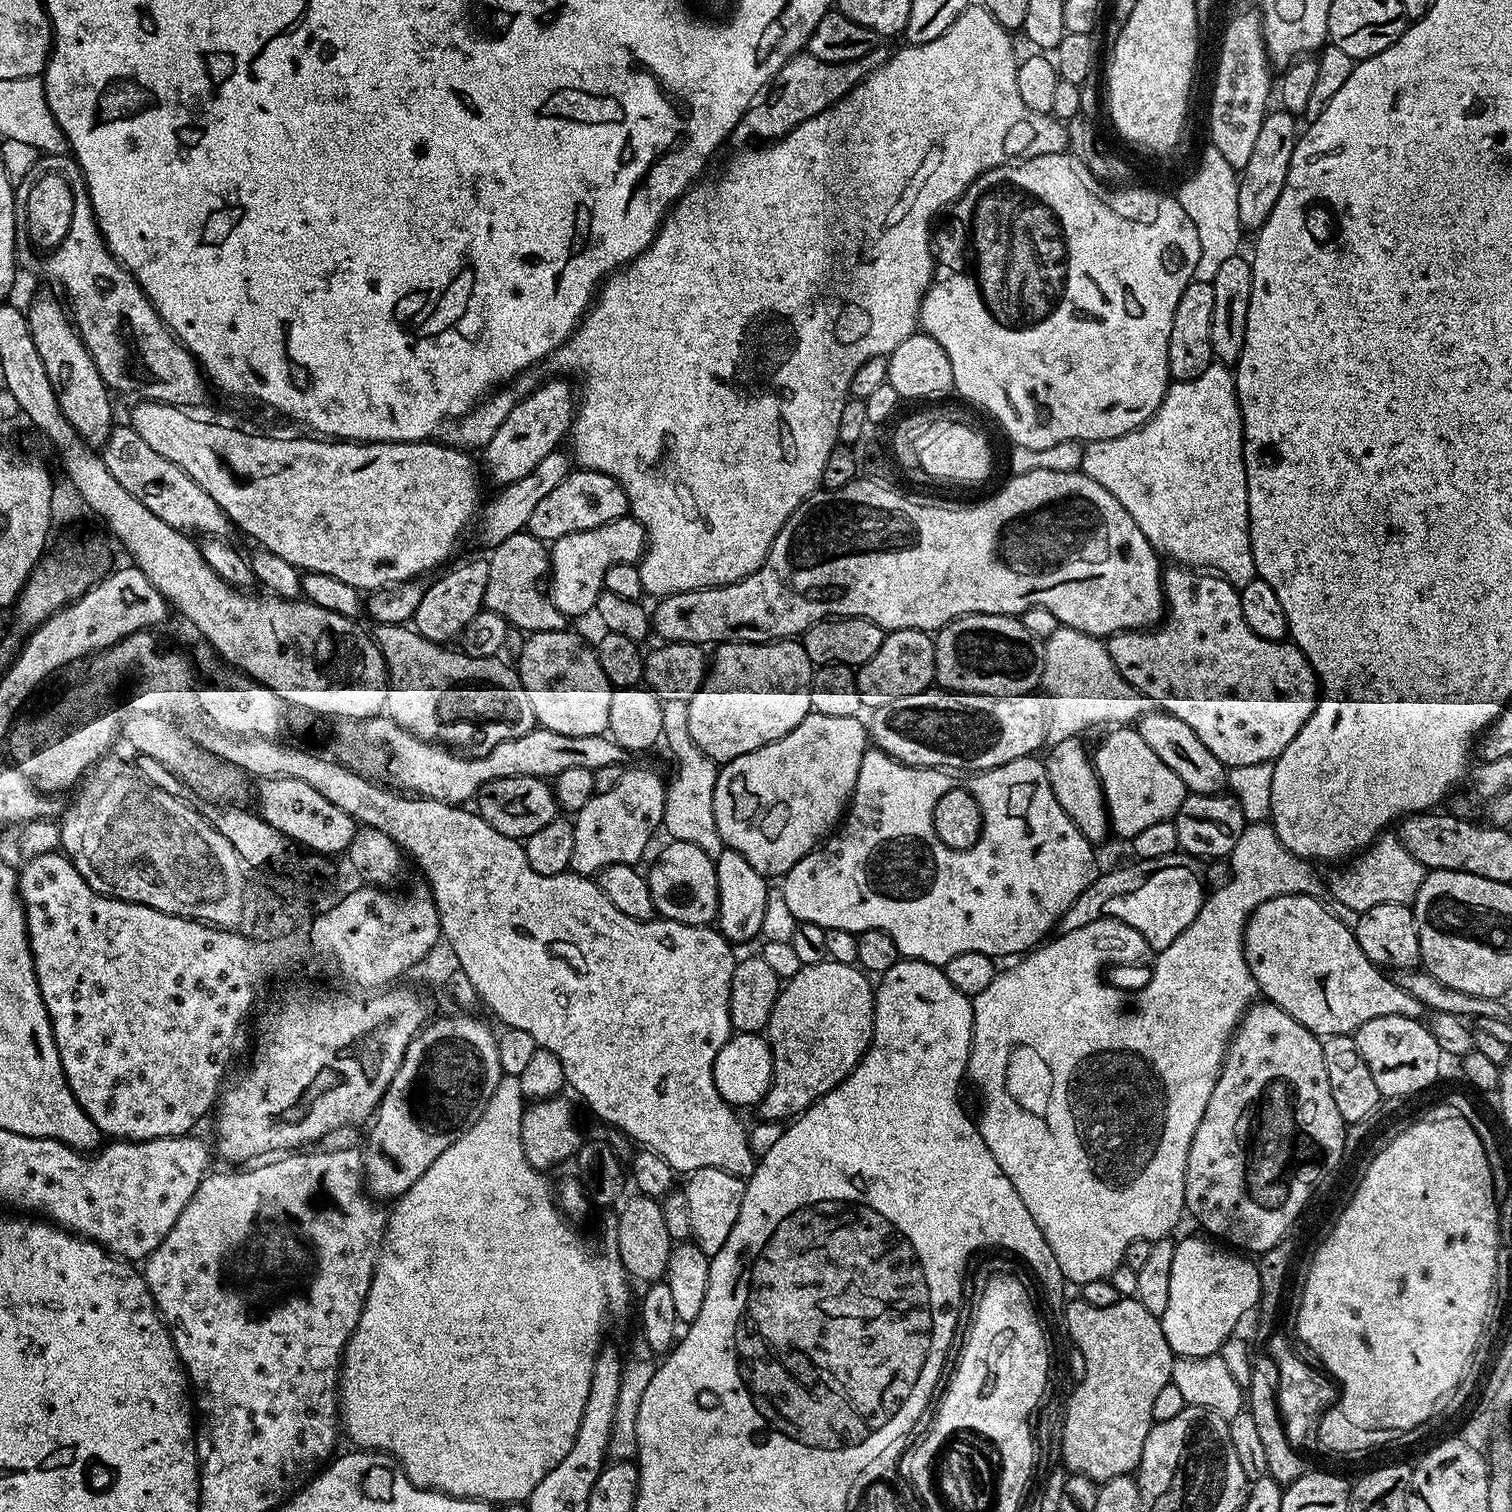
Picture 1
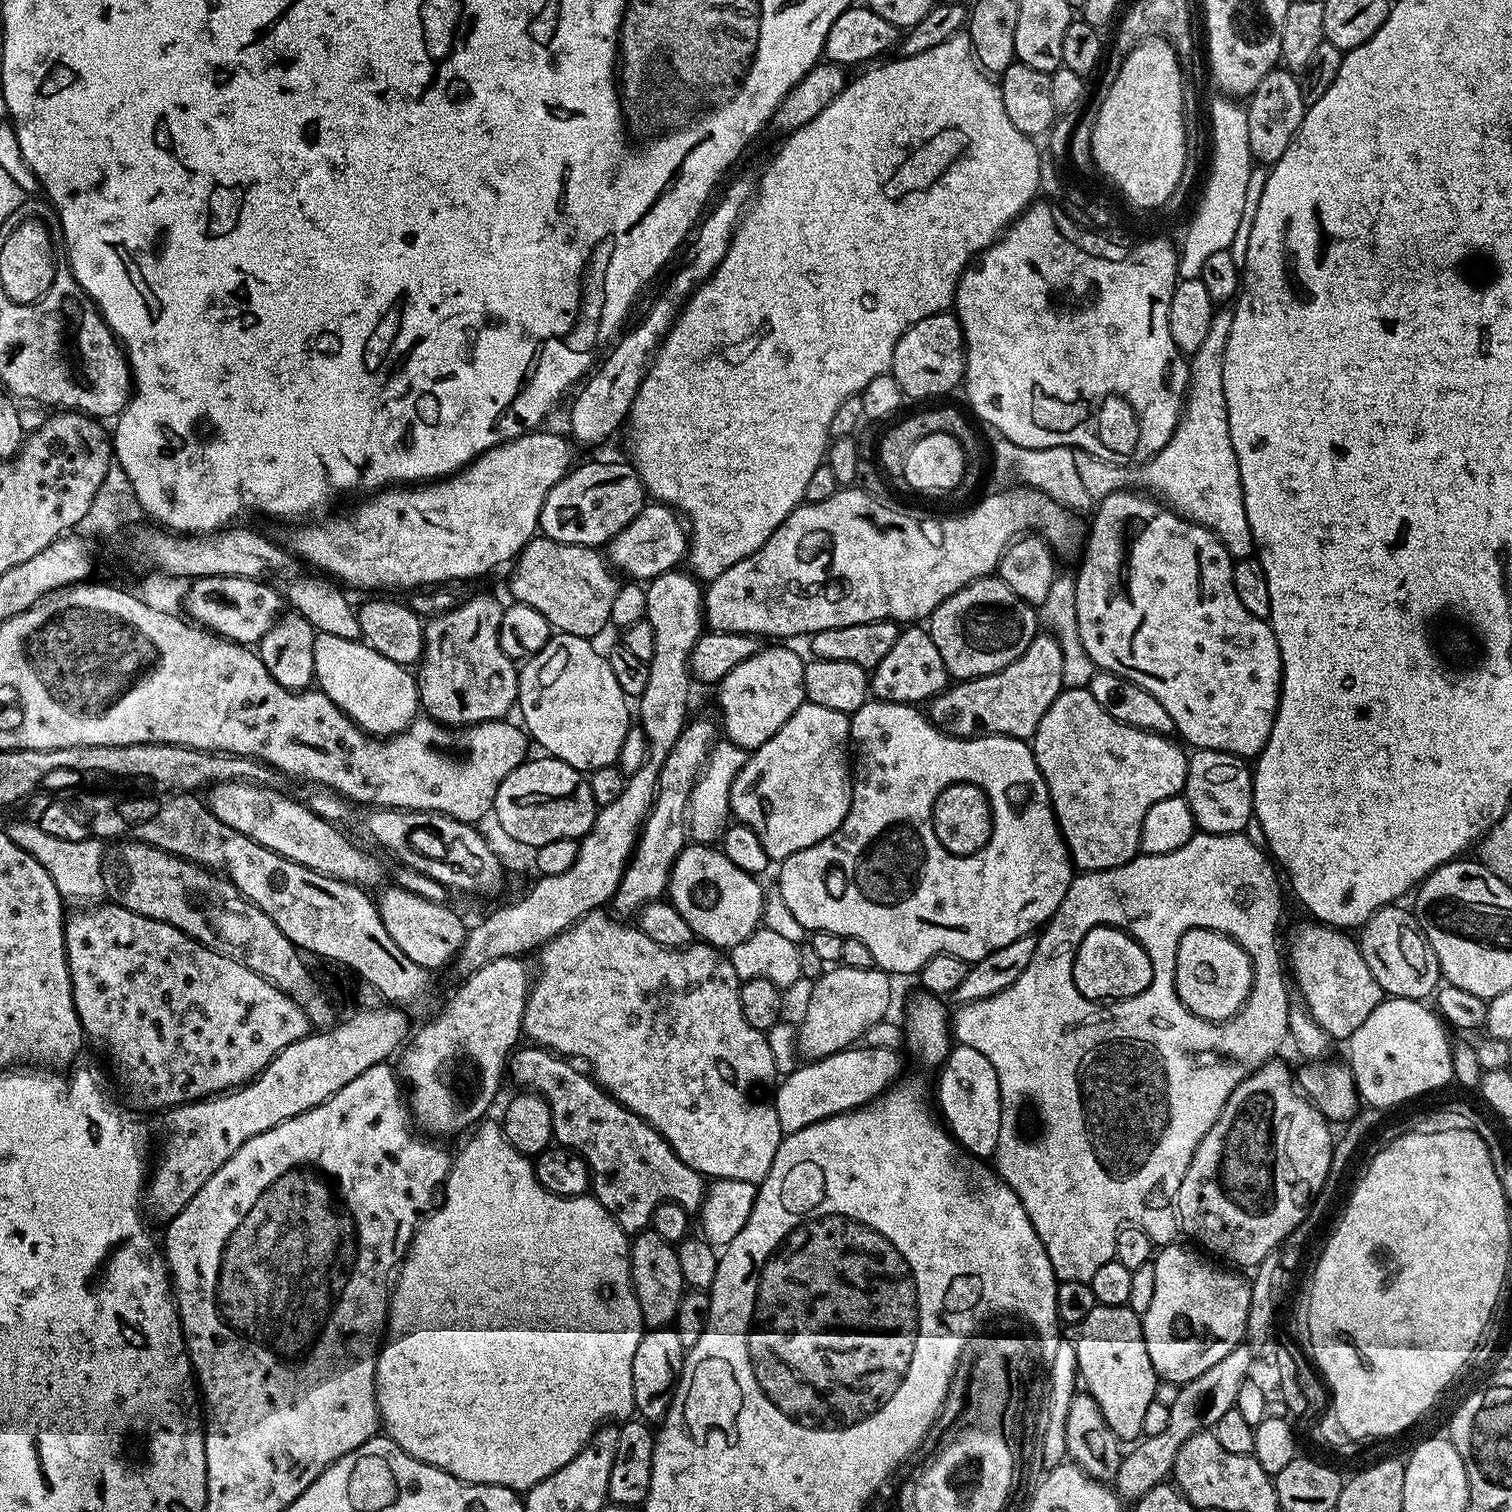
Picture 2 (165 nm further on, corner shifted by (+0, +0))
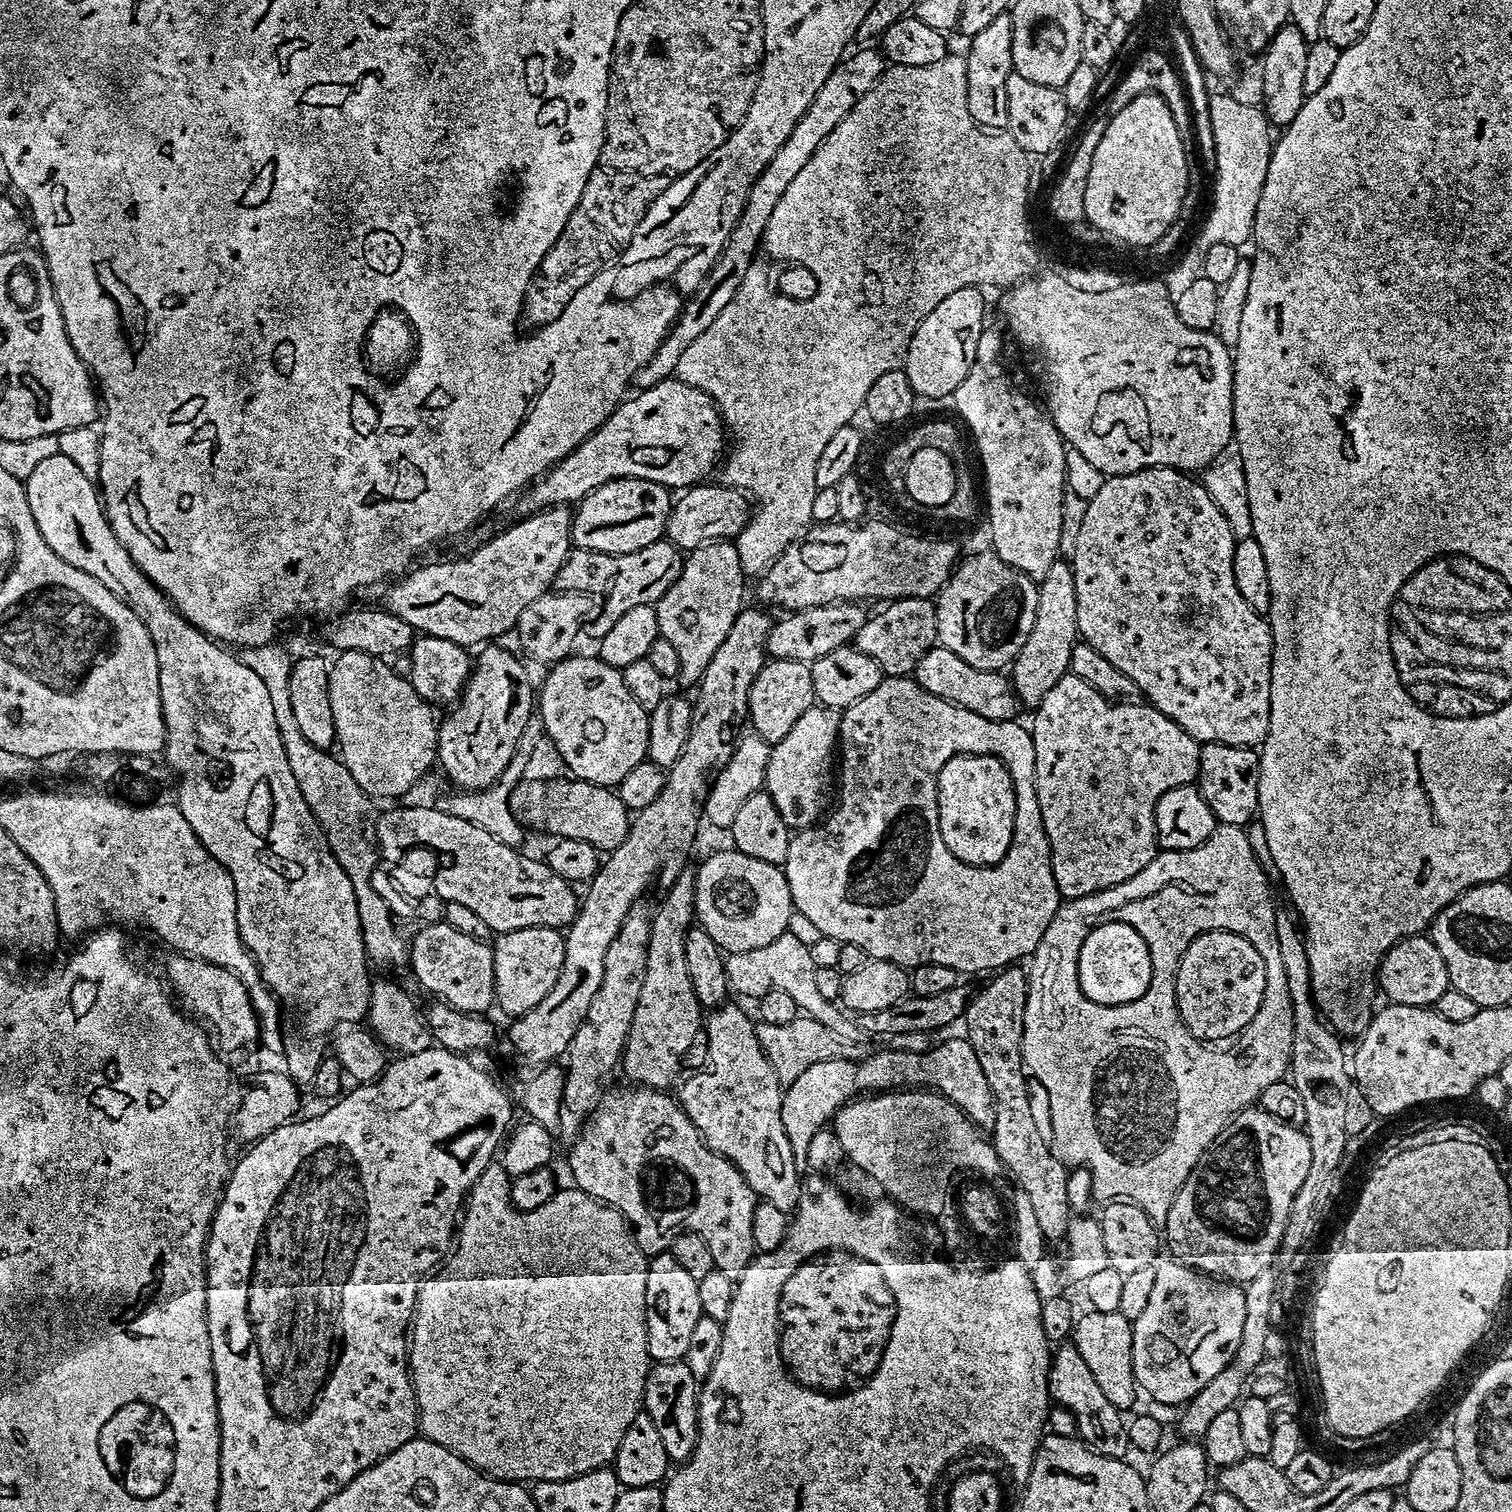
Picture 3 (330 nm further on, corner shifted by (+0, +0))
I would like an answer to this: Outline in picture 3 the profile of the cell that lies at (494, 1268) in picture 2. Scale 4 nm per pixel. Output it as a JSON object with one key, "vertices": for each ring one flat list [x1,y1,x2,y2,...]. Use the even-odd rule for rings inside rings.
{"vertices":[[496,1162,481,1170,480,1177,472,1183,463,1201,462,1215,446,1263,420,1281,420,1289,416,1291,416,1307,412,1309,406,1359,416,1395,418,1428,423,1439,438,1442,438,1446,446,1446,446,1450,458,1454,467,1464,473,1464,479,1472,496,1480,569,1480,592,1472,595,1468,611,1465,620,1445,620,1435,626,1426,630,1426,637,1412,641,1411,644,1379,650,1367,648,1323,644,1320,647,1269,648,1260,630,1235,624,1217,615,1208,568,1186,565,1192,564,1189,557,1191,552,1199,538,1206,538,1210,520,1212,512,1205,508,1171]]}

